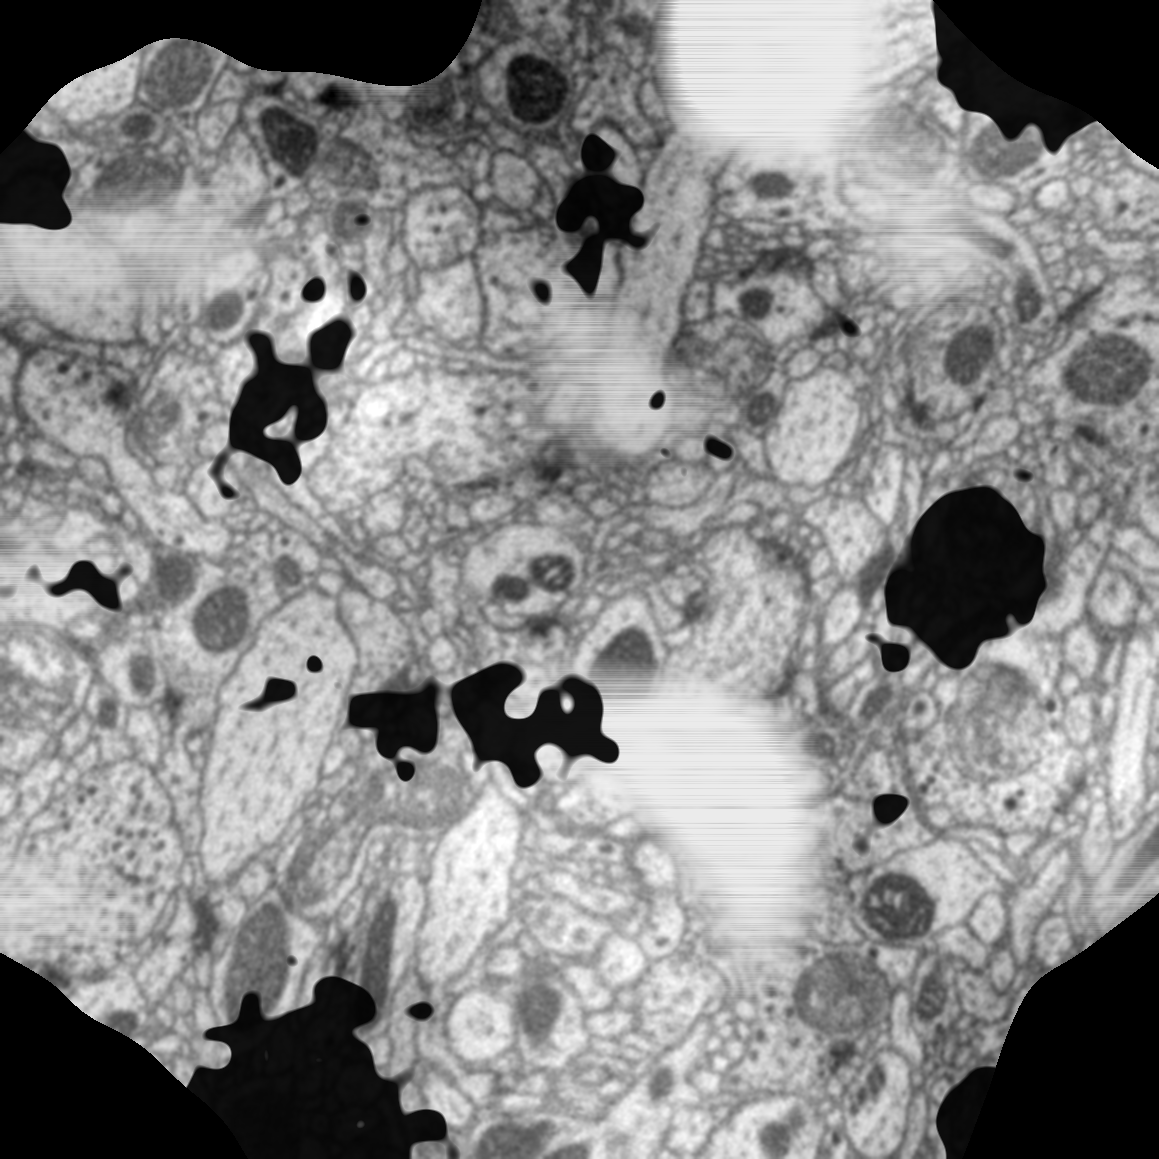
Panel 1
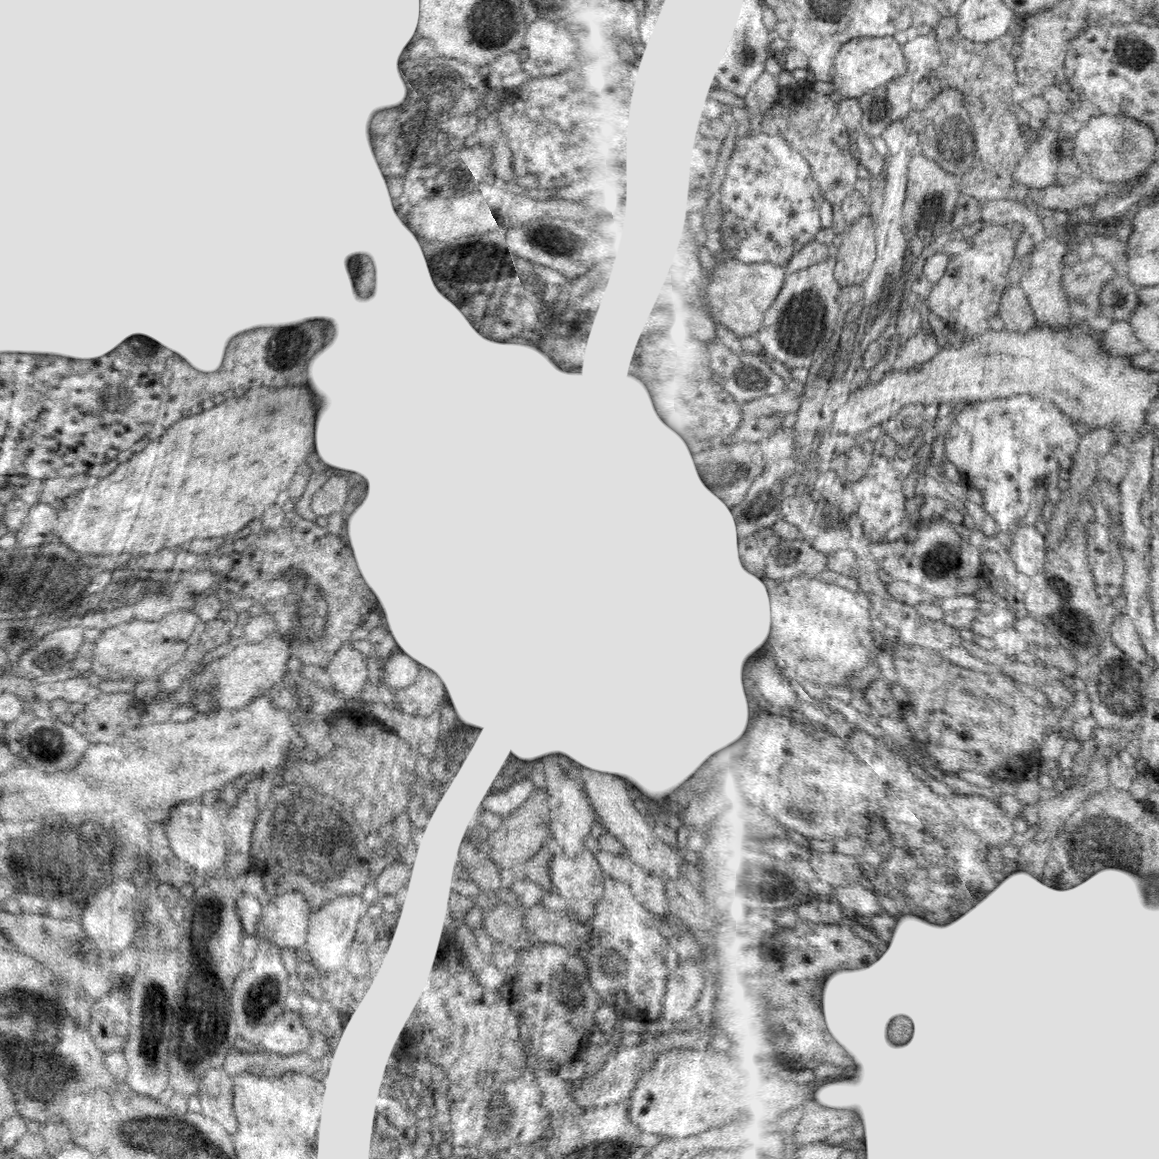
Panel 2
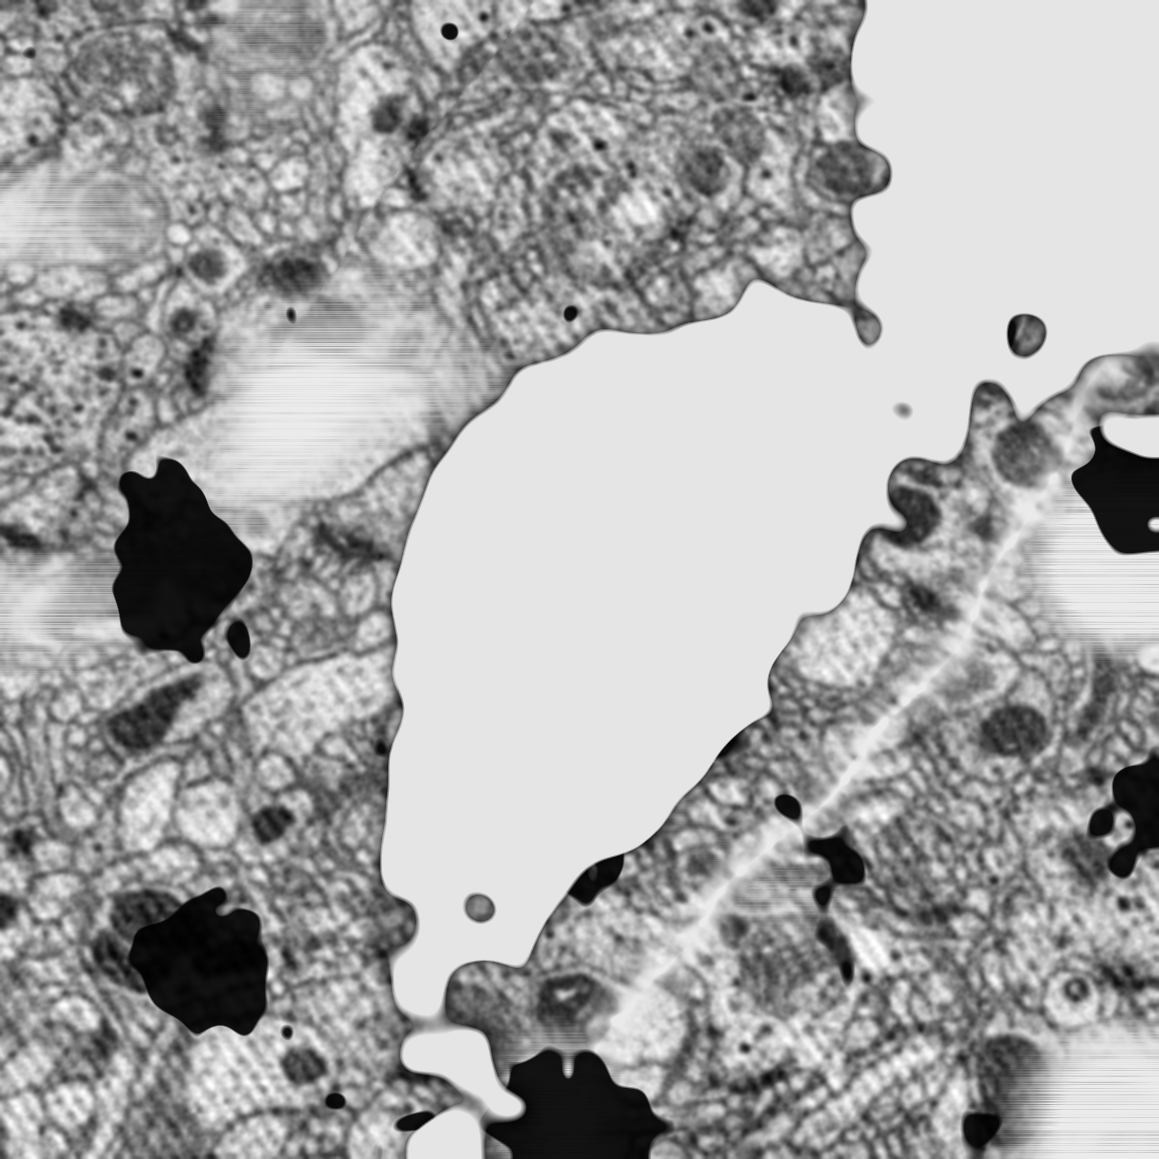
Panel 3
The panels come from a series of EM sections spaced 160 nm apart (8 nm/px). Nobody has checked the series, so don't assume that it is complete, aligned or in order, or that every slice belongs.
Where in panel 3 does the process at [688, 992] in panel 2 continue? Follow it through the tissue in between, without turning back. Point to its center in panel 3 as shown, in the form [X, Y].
[677, 902]

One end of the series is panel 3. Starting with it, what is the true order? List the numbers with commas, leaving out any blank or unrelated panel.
3, 1, 2

